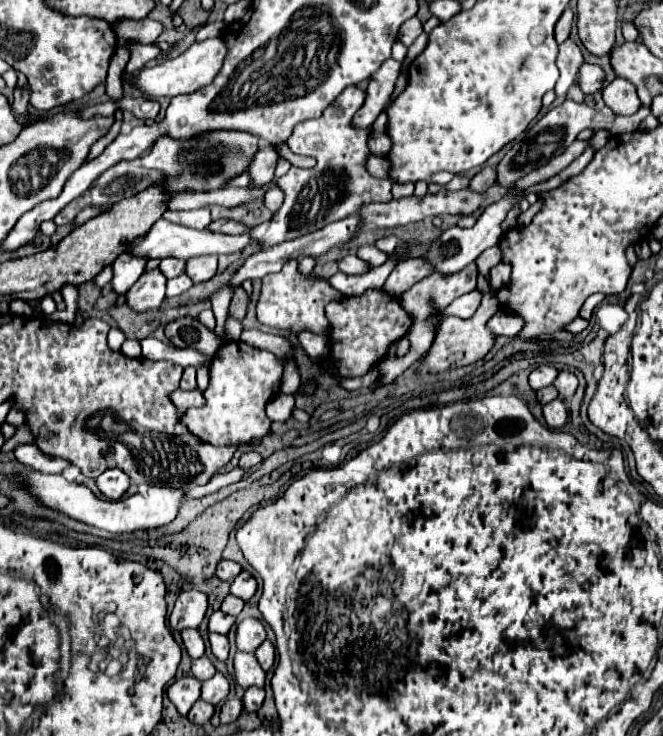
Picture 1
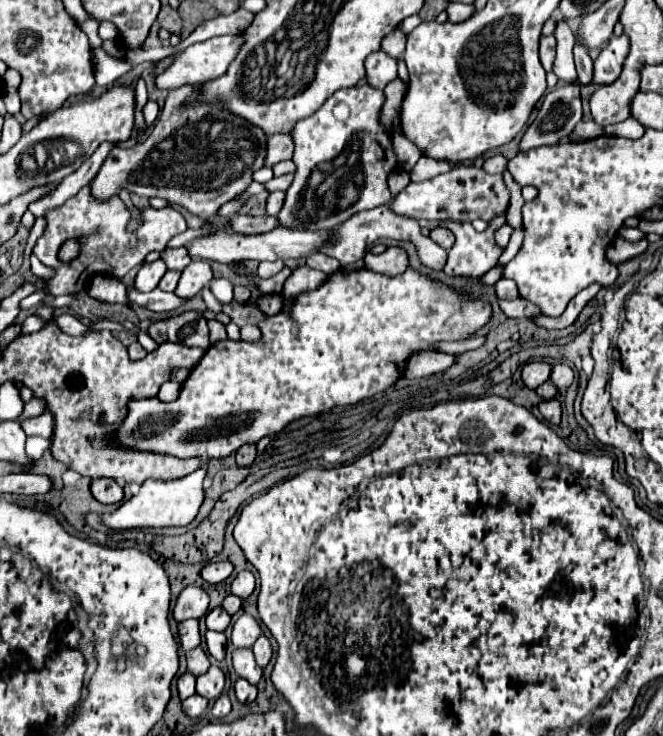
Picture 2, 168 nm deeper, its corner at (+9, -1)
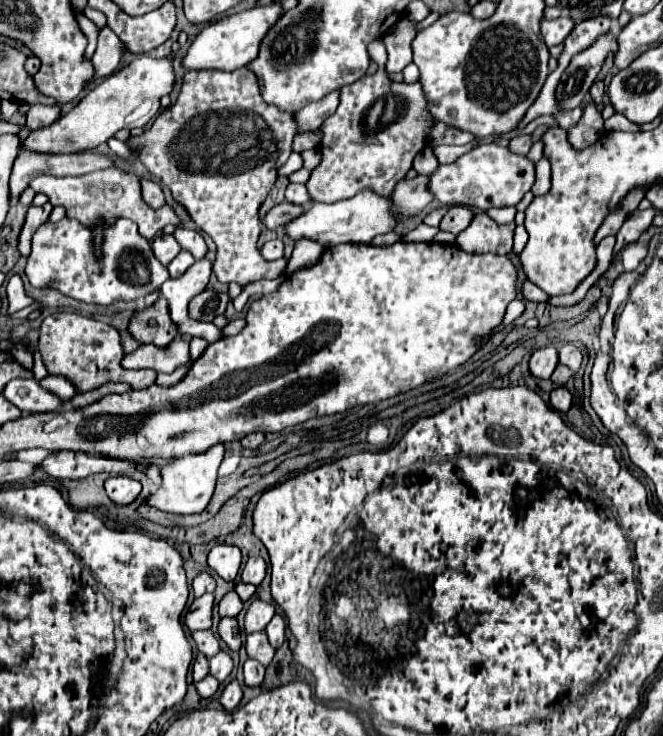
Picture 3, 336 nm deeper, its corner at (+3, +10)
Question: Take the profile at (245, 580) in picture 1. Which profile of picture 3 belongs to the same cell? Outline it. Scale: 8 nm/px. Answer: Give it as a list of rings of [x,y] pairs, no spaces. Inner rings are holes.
[[[249,558],[243,572],[241,572],[241,580],[259,586],[265,578],[265,572],[267,572],[267,564],[263,558]]]

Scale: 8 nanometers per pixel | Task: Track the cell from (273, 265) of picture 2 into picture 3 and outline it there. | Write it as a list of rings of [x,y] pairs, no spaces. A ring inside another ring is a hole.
[[[277,238],[277,240],[271,240],[271,242],[265,242],[263,248],[261,248],[261,256],[265,260],[277,260],[277,258],[283,258],[283,242]]]

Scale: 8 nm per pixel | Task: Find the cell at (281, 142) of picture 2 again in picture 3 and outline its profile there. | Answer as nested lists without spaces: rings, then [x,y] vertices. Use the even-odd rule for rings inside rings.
[[[339,90],[329,92],[319,102],[313,102],[313,104],[307,104],[305,108],[301,108],[297,112],[297,124],[299,124],[301,132],[319,128],[325,122],[325,118],[329,118],[337,110],[337,106],[339,106]]]

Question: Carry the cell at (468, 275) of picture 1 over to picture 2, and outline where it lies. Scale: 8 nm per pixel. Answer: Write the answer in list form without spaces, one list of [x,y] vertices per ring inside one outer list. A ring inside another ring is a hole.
[[[505,213],[493,217],[485,231],[477,233],[467,223],[444,221],[442,227],[449,227],[455,233],[454,246],[448,251],[443,273],[461,279],[479,279],[499,259],[501,247],[497,247],[493,233],[505,225]]]

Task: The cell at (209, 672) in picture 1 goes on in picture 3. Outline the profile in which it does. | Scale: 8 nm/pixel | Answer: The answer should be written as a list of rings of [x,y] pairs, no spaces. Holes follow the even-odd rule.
[[[197,630],[197,632],[193,632],[193,640],[197,642],[199,652],[205,654],[207,658],[215,656],[221,650],[219,638],[213,634],[213,630]]]

